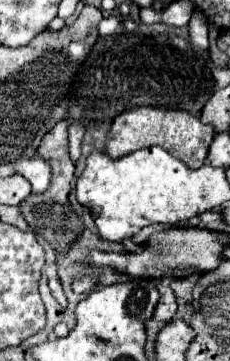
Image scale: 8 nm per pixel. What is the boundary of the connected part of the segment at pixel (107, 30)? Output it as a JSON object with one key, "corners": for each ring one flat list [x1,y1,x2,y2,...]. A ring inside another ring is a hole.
{"corners":[[116,16,104,18,104,20,98,24,98,36,102,36,102,38,106,38,106,36,112,36,112,34,116,32,118,24,120,24,120,18,116,18]]}

